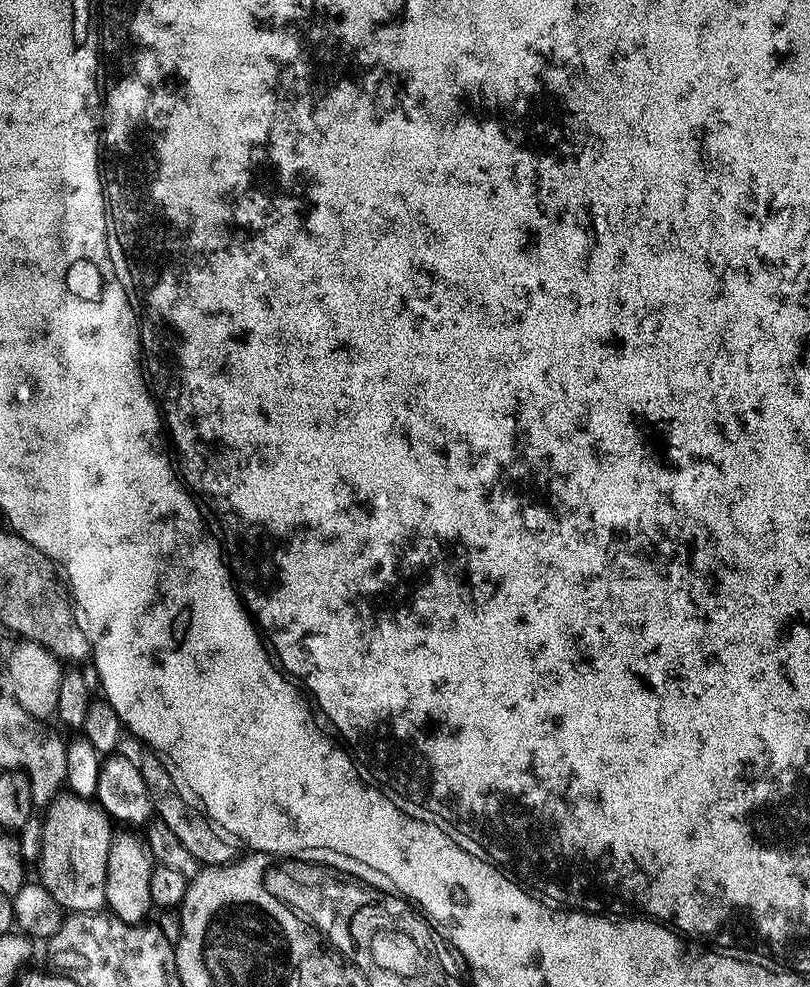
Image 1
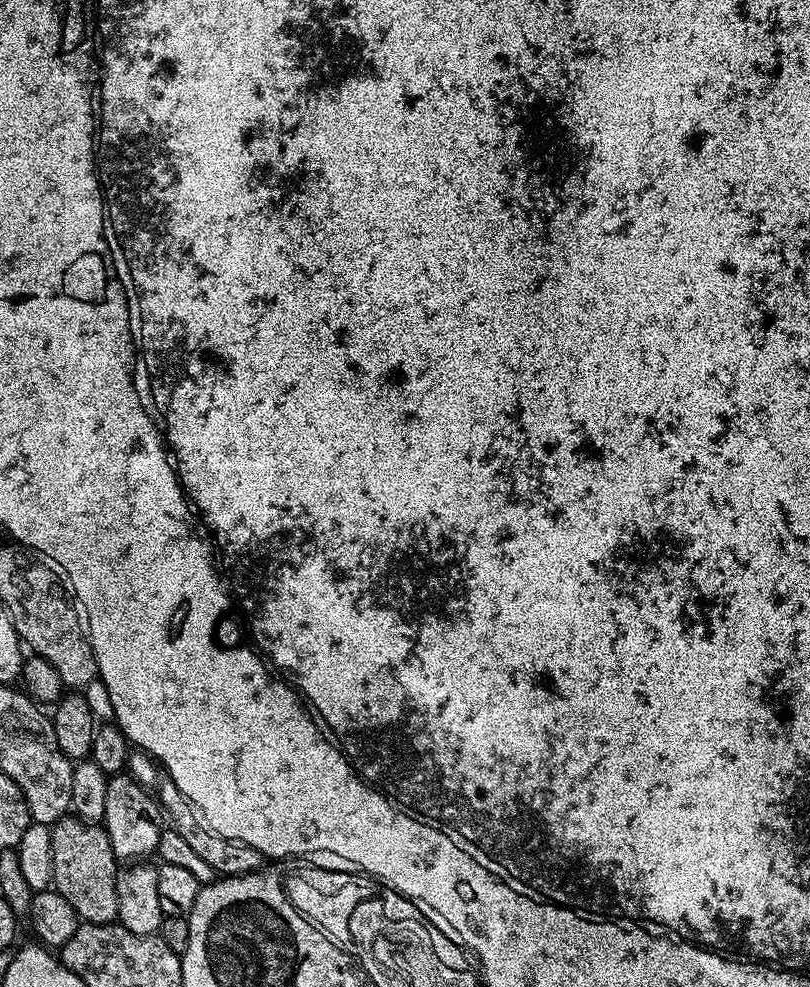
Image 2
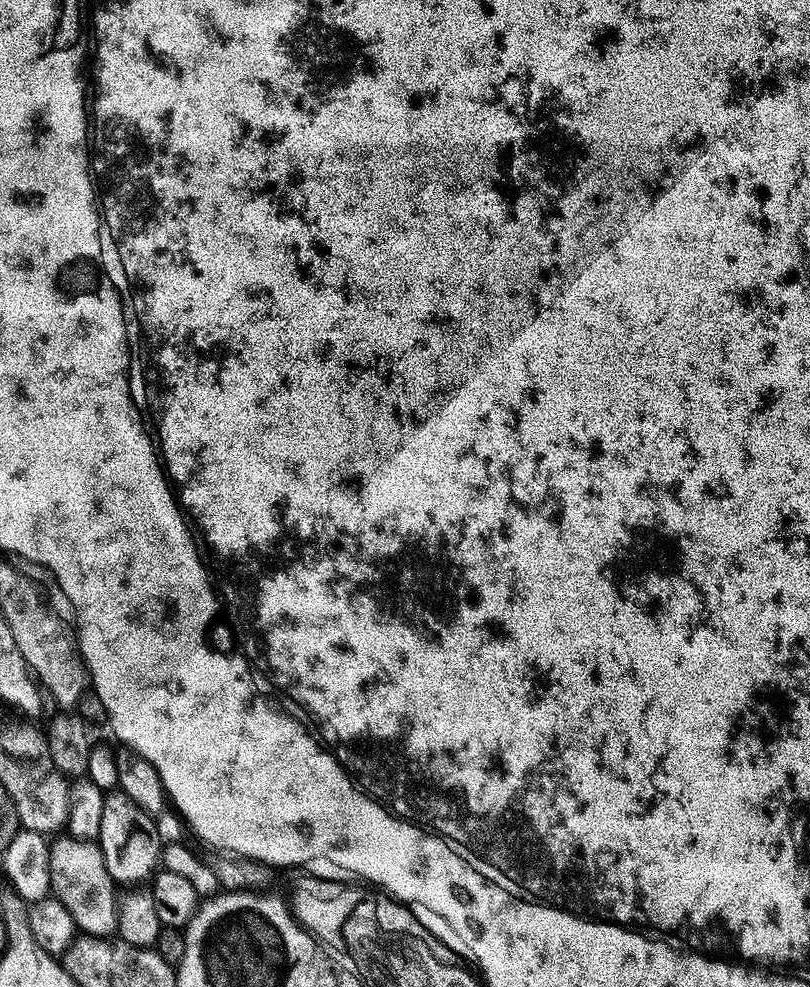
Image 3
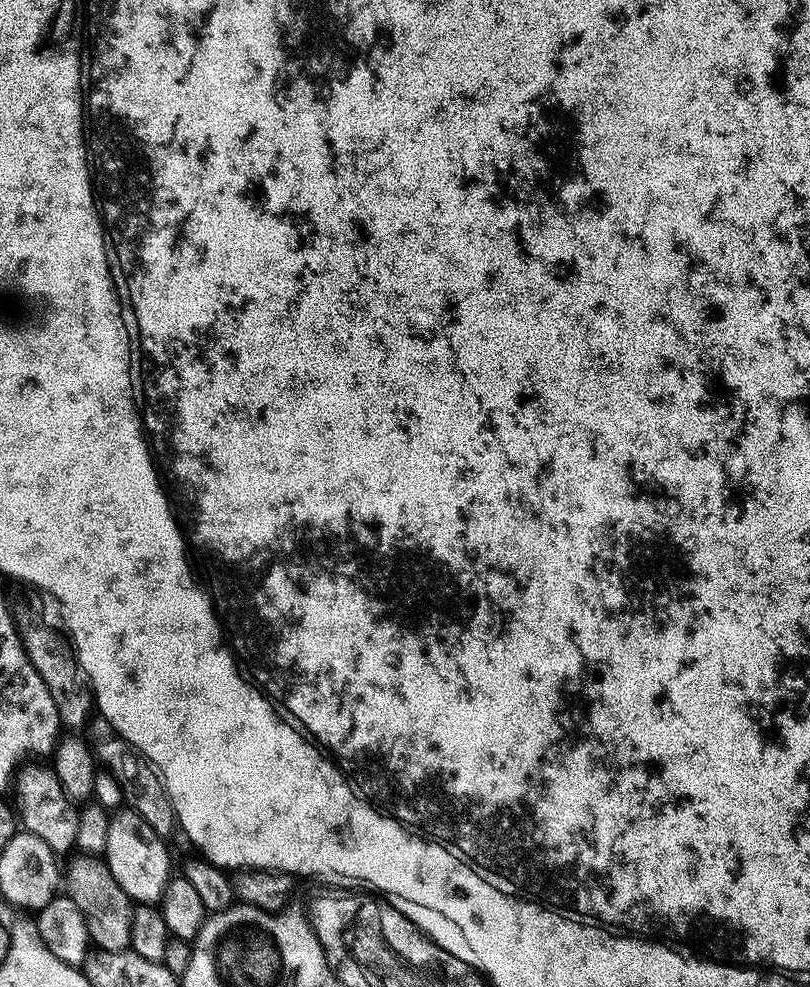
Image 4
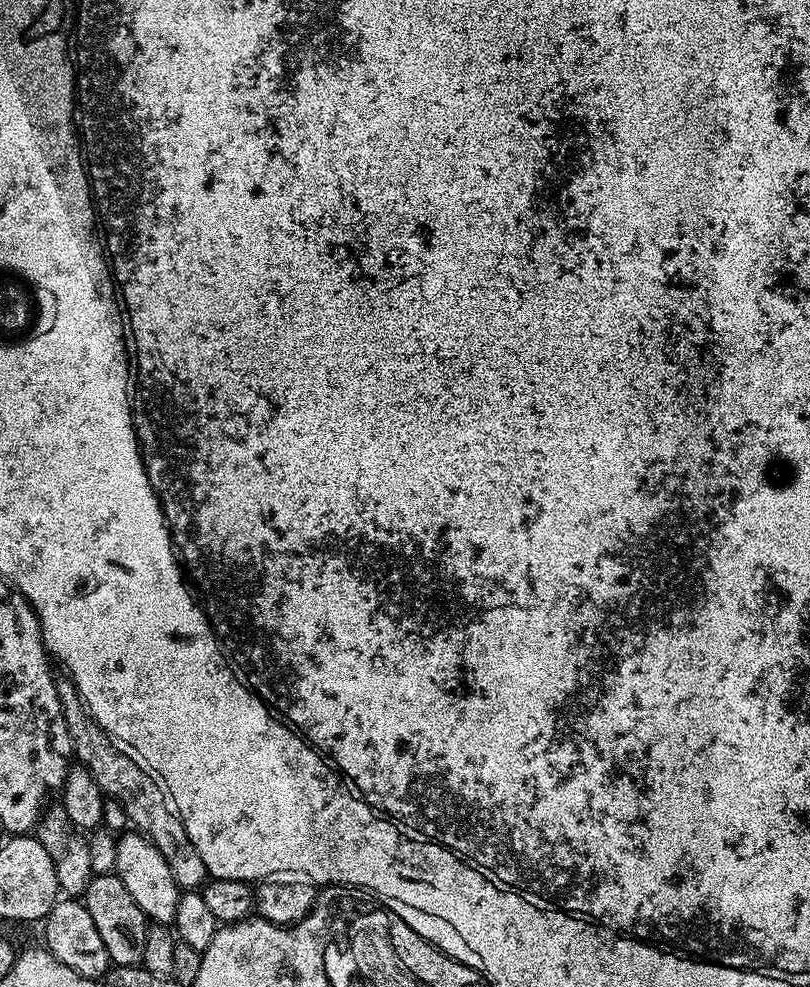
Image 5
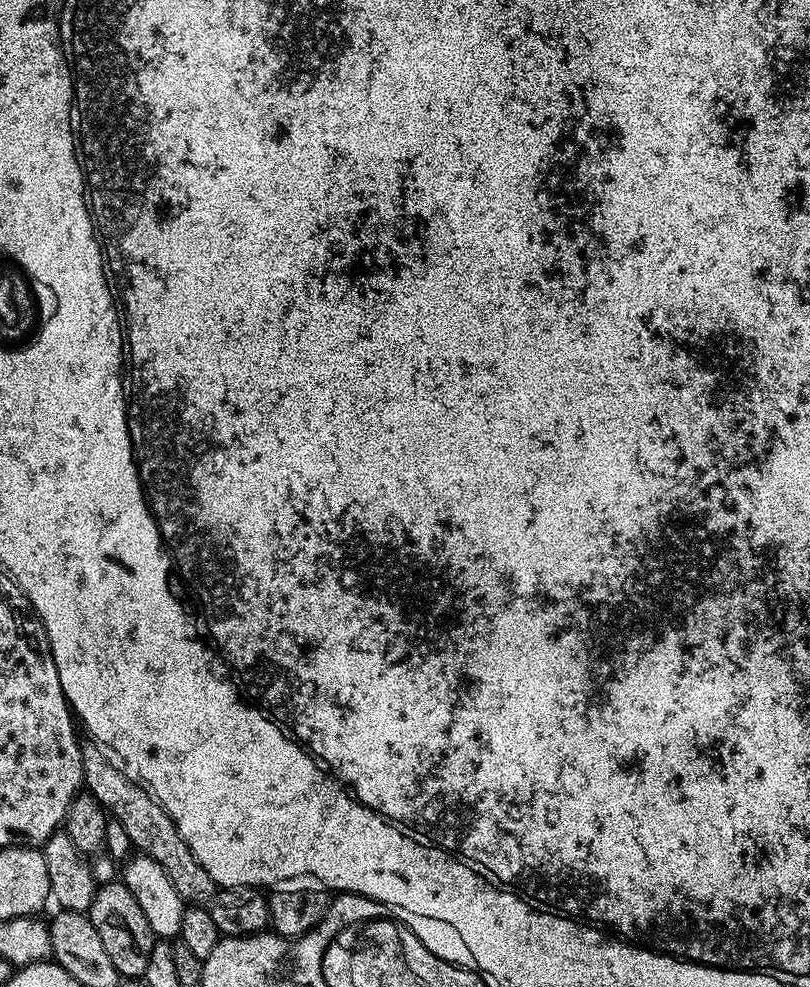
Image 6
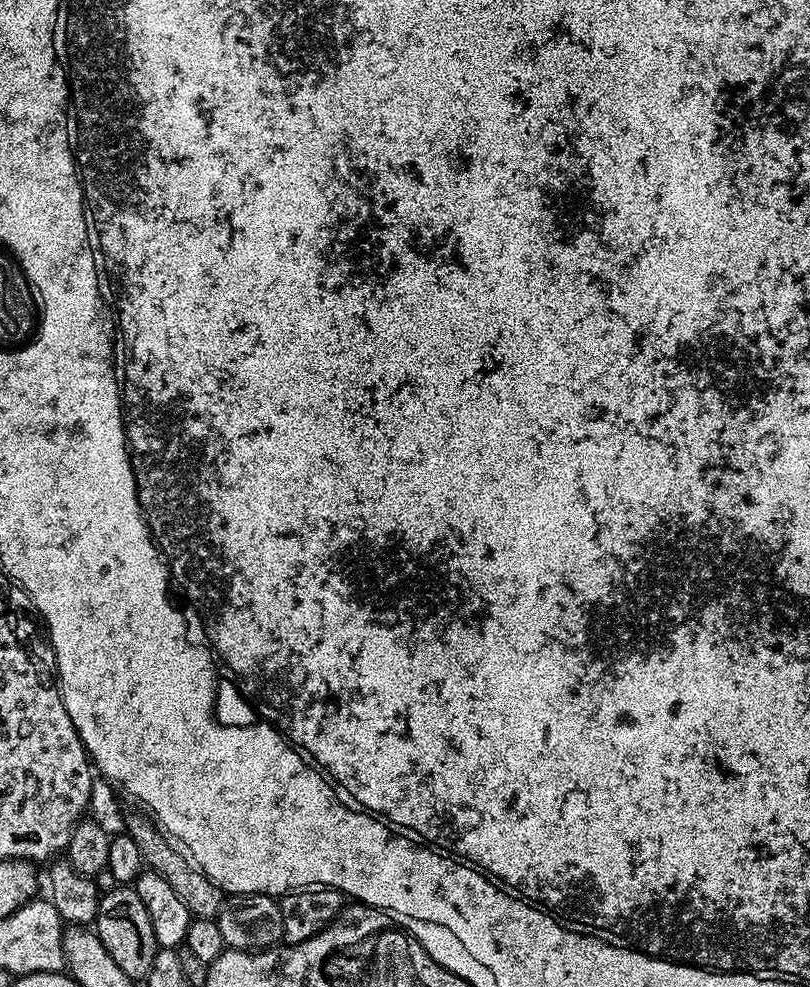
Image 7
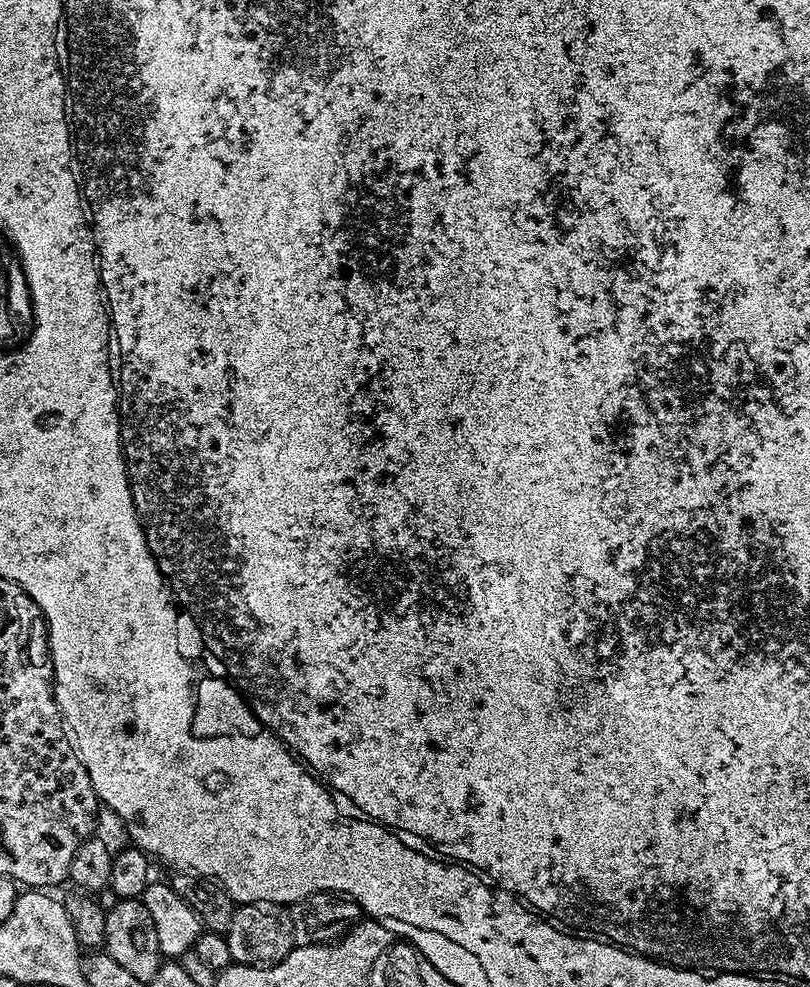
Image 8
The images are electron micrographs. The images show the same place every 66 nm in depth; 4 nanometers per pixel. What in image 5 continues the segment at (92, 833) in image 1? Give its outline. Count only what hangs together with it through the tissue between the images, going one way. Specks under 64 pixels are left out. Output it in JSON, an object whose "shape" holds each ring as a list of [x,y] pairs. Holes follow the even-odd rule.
{"shape":[[[114,874],[93,875],[84,886],[82,903],[90,910],[90,918],[94,918],[94,927],[102,937],[102,946],[106,946],[109,961],[116,966],[139,965],[144,959],[144,943],[150,924],[120,879]]]}

